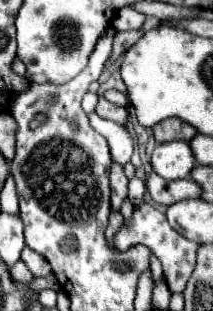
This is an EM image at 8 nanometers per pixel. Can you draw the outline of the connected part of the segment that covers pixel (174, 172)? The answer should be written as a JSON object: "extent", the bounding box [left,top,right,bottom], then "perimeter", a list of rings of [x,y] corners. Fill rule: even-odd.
{"extent":[152,141,196,181],"perimeter":[[[170,141],[156,145],[152,153],[152,169],[168,181],[184,179],[196,165],[190,145],[186,141]]]}

